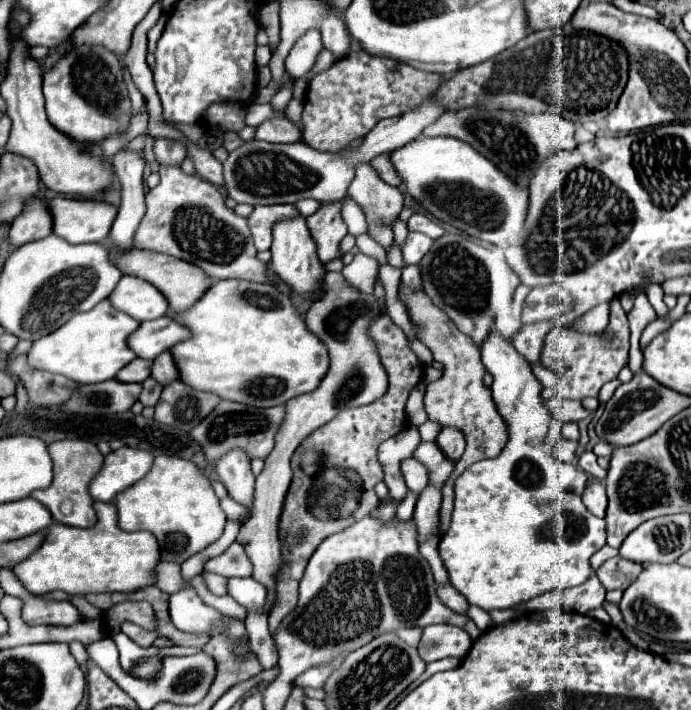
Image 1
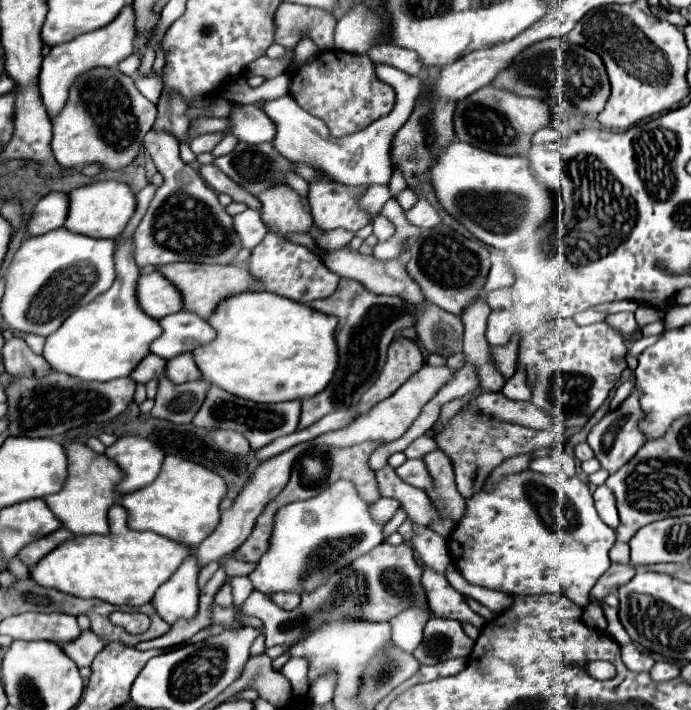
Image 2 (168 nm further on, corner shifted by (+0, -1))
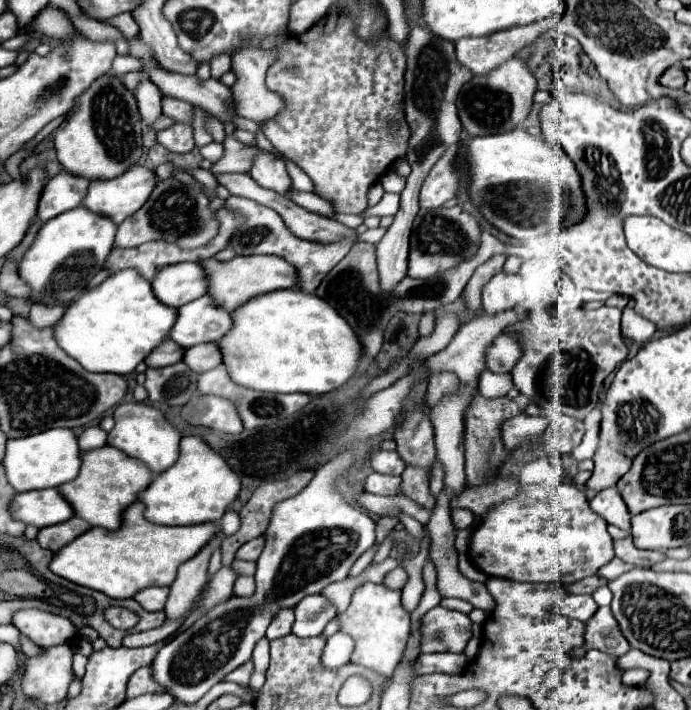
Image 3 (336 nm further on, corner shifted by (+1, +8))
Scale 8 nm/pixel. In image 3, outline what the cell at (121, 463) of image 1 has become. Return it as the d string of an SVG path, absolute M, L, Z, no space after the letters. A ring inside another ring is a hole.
M120 403L114 411L114 429L108 433L108 445L142 461L154 475L166 471L178 459L180 433L162 417L162 413L144 403Z

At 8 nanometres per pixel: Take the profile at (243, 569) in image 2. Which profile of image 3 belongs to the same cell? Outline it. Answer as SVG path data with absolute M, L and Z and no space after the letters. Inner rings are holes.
M256 537L248 543L244 543L238 551L236 551L236 559L244 559L244 561L256 561L258 555L262 553L264 547L264 537Z

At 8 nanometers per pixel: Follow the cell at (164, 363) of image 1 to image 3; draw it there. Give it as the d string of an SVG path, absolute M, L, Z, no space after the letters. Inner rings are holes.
M202 343L202 345L196 345L196 347L188 347L184 351L184 363L196 371L196 373L204 373L212 367L218 367L220 365L220 351L216 347L216 343Z

